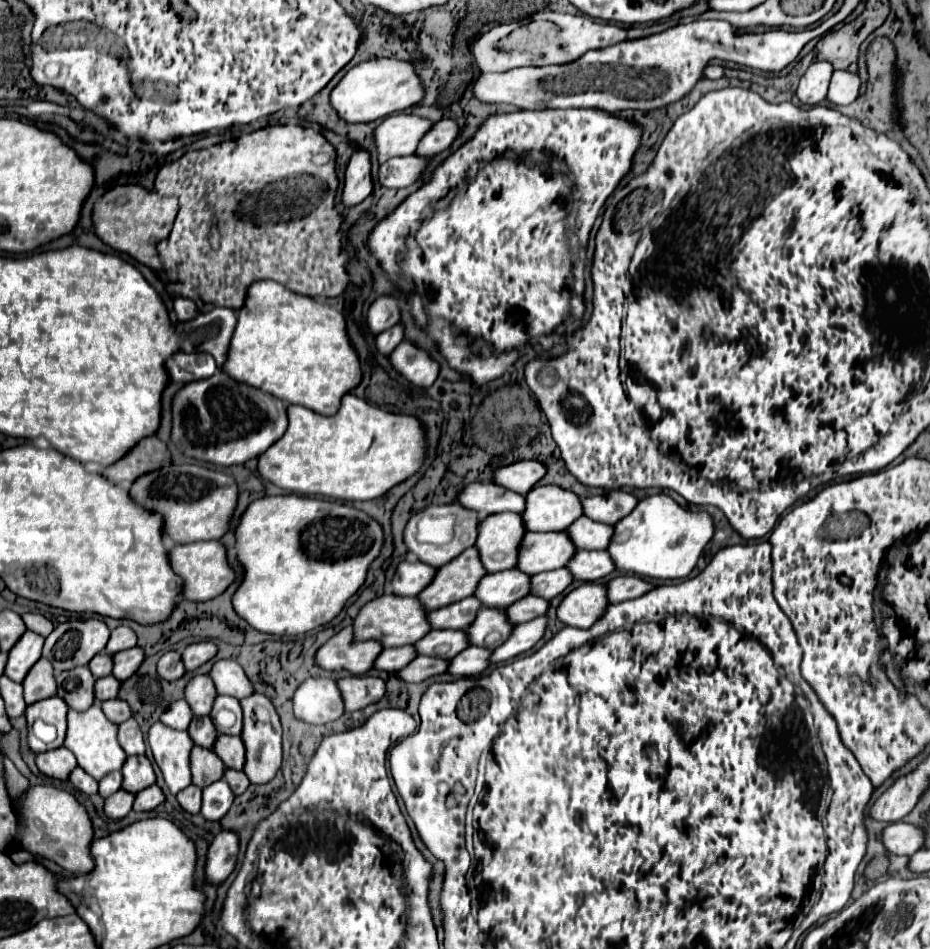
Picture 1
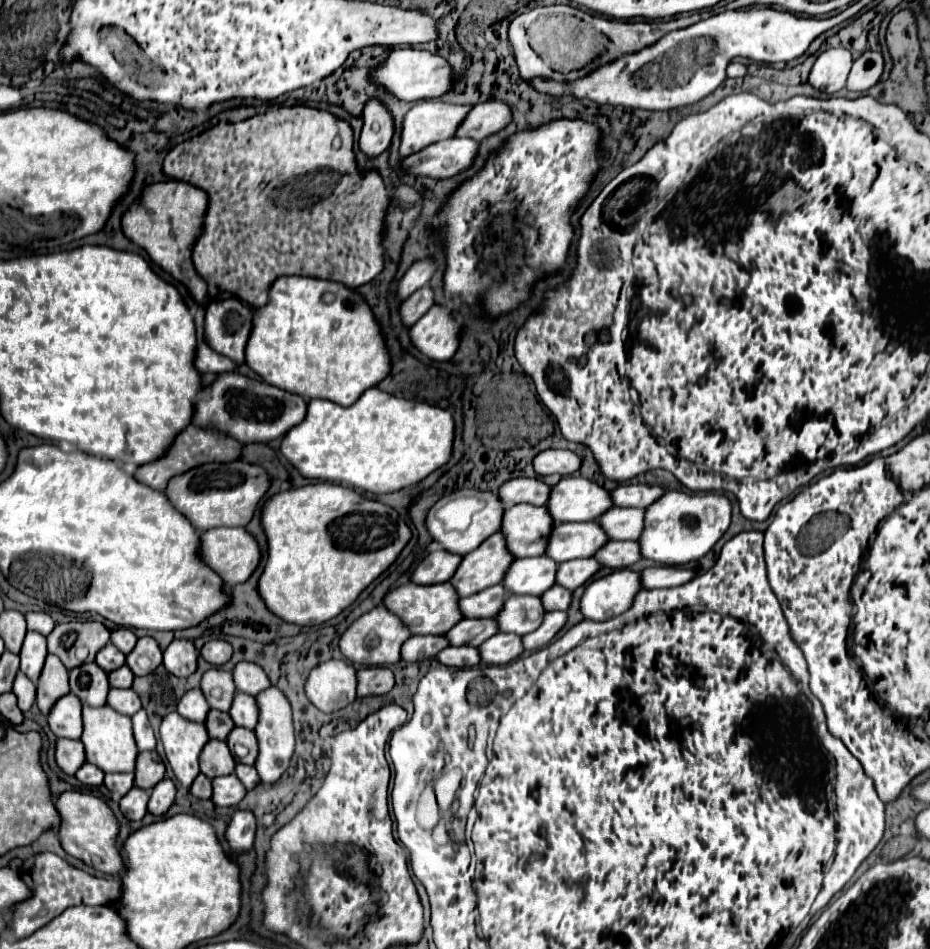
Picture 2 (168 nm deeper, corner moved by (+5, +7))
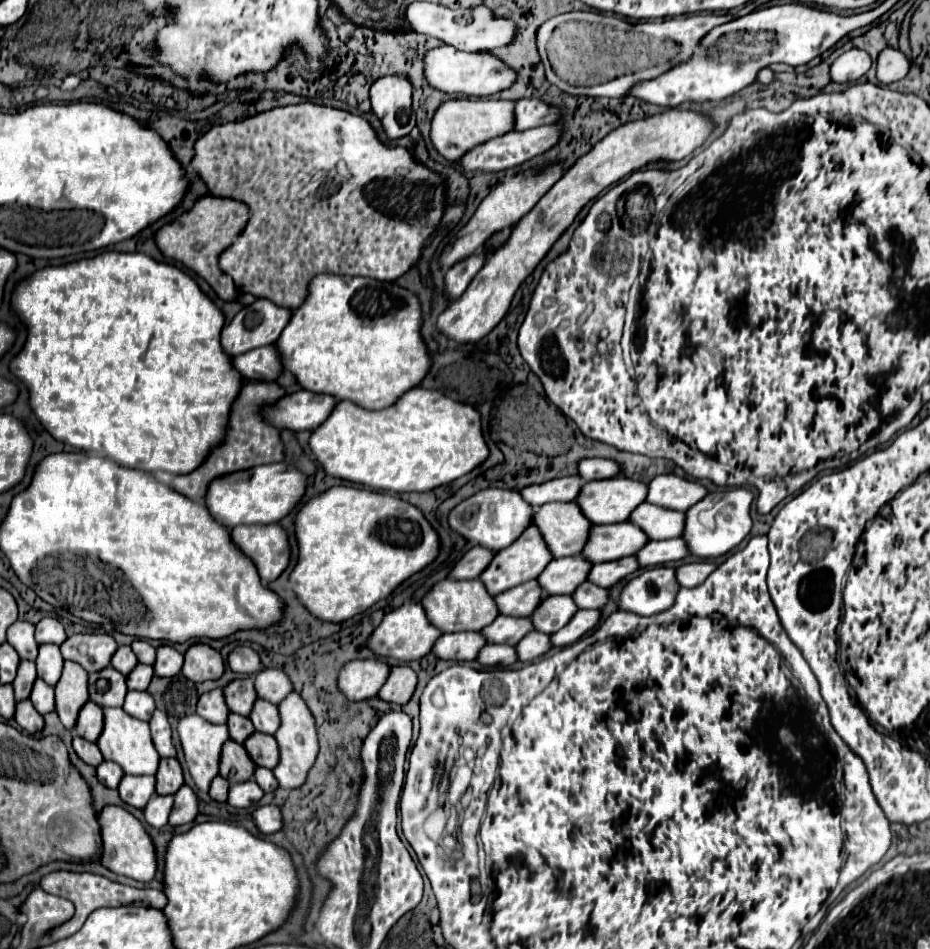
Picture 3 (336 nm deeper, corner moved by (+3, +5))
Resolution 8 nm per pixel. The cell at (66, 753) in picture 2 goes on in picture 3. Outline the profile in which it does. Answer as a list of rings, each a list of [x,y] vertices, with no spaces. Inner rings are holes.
[[[74,736],[74,750],[76,750],[76,754],[86,762],[86,764],[90,764],[90,766],[98,766],[98,764],[102,764],[102,752],[100,752],[100,748],[94,744],[94,742],[88,742],[88,740],[84,740],[82,736]]]

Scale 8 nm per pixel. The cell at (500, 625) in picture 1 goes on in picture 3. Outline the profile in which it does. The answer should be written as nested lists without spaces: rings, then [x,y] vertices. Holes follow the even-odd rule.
[[[548,596],[540,604],[540,610],[536,610],[536,614],[532,614],[530,618],[532,622],[536,622],[536,630],[554,634],[556,630],[564,628],[578,610],[580,608],[572,600],[572,596]]]

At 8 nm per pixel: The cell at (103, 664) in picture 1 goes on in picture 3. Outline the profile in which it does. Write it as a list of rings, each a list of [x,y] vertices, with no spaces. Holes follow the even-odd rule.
[[[120,646],[120,648],[116,650],[116,654],[112,656],[112,666],[114,666],[116,670],[120,670],[122,674],[126,674],[126,676],[136,668],[136,664],[138,664],[138,658],[136,658],[136,654],[132,652],[130,646]]]

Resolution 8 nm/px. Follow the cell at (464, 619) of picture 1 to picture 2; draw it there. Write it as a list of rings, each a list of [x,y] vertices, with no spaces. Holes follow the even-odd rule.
[[[498,584],[458,600],[458,608],[464,618],[494,618],[502,608],[502,600],[506,600],[506,590]]]

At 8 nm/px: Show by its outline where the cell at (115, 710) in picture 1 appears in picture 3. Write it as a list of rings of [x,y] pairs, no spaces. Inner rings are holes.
[[[130,690],[128,698],[124,702],[124,712],[128,712],[130,716],[148,722],[152,718],[152,712],[156,710],[154,698],[148,692],[140,692],[140,690]]]

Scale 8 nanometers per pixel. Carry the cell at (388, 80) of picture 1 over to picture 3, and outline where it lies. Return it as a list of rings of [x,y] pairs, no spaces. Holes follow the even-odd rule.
[[[438,46],[426,54],[426,78],[430,86],[444,92],[460,92],[466,96],[492,96],[516,82],[516,70],[508,68],[492,52],[462,52],[454,46]]]

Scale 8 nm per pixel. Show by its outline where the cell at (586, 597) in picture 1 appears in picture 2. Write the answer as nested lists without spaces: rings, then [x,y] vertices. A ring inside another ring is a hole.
[[[628,568],[614,570],[586,586],[580,600],[580,612],[588,620],[614,618],[630,606],[630,600],[638,590],[638,572]]]

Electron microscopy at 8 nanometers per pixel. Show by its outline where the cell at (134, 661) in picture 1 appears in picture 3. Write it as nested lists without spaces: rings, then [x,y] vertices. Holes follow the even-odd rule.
[[[160,646],[158,648],[158,656],[156,656],[156,676],[176,676],[180,674],[184,664],[184,654],[180,654],[178,650],[174,650],[172,646]]]

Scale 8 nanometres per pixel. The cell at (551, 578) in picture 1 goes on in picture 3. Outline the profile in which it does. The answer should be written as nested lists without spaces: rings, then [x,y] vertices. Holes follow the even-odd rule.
[[[628,556],[628,558],[616,560],[616,562],[594,564],[594,568],[588,574],[588,580],[602,588],[610,588],[610,586],[616,586],[618,582],[622,582],[624,578],[628,578],[630,574],[634,574],[636,570],[640,570],[636,556]]]

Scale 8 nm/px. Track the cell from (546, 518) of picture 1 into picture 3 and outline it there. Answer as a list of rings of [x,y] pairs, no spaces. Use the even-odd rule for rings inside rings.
[[[632,478],[594,480],[584,484],[580,492],[580,508],[594,524],[628,522],[632,510],[646,502],[648,484]]]

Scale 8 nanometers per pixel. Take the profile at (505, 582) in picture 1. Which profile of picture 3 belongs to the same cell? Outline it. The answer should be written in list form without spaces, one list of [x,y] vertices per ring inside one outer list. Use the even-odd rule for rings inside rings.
[[[584,556],[556,558],[550,562],[550,566],[546,566],[538,582],[544,586],[544,590],[548,590],[548,594],[572,594],[580,584],[588,580],[592,566],[594,564]]]

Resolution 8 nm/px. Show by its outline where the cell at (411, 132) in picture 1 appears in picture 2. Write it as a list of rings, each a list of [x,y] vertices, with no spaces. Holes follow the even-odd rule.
[[[420,100],[404,114],[402,132],[400,132],[400,148],[402,156],[418,152],[424,144],[432,144],[444,138],[452,138],[462,116],[470,106],[446,104],[440,100]]]

